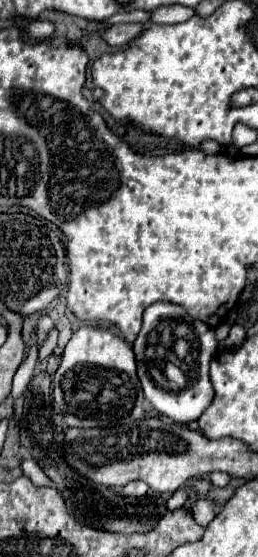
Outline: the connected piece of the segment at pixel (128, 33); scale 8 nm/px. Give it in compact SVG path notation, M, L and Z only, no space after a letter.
M127 23L127 25L113 25L109 29L103 31L103 39L113 45L113 47L121 47L131 43L141 31L143 31L143 23Z

